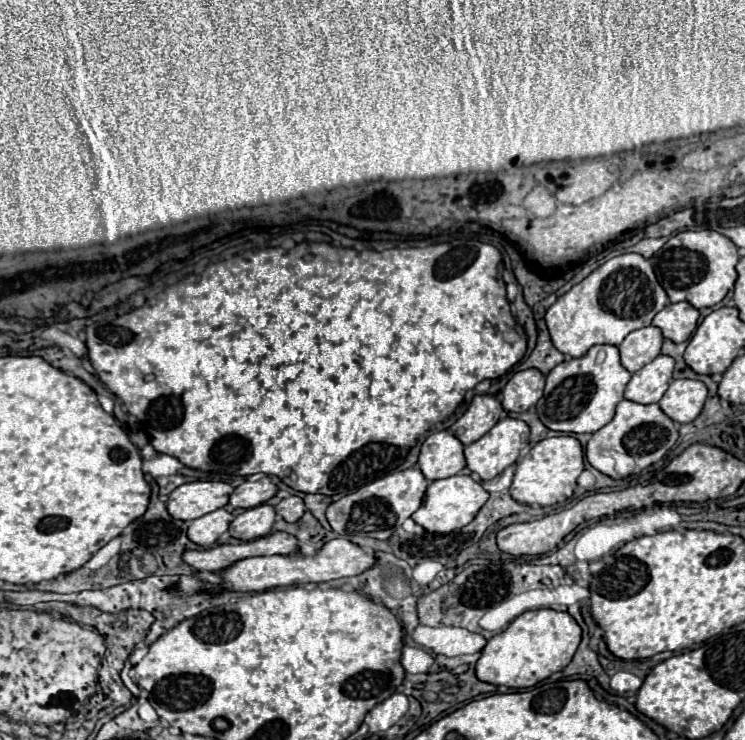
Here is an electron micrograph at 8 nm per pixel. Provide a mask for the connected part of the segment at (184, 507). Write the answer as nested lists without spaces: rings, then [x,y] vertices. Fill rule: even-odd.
[[[196,480],[170,492],[166,508],[176,520],[194,520],[228,504],[232,486],[220,480]]]

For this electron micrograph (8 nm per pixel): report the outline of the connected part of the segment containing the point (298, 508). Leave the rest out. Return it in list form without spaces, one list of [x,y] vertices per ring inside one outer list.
[[[288,496],[276,504],[276,514],[286,522],[296,522],[304,514],[304,500],[300,496]]]

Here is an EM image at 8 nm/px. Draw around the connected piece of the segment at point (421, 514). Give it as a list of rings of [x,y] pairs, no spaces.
[[[456,474],[456,476],[450,476],[450,478],[434,480],[434,482],[430,482],[430,486],[426,490],[422,506],[412,514],[412,520],[416,524],[424,526],[428,532],[448,534],[448,532],[464,528],[470,520],[474,520],[474,516],[478,514],[482,504],[486,504],[488,496],[490,494],[480,486],[480,482],[472,480],[470,476]]]

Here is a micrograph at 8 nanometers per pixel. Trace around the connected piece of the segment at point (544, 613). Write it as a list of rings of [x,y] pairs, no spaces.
[[[550,608],[528,610],[514,618],[506,630],[492,636],[482,648],[482,656],[476,662],[476,676],[482,682],[494,686],[508,686],[514,690],[524,690],[536,686],[540,680],[560,672],[572,660],[582,638],[582,630],[576,620],[566,612],[556,612]]]

